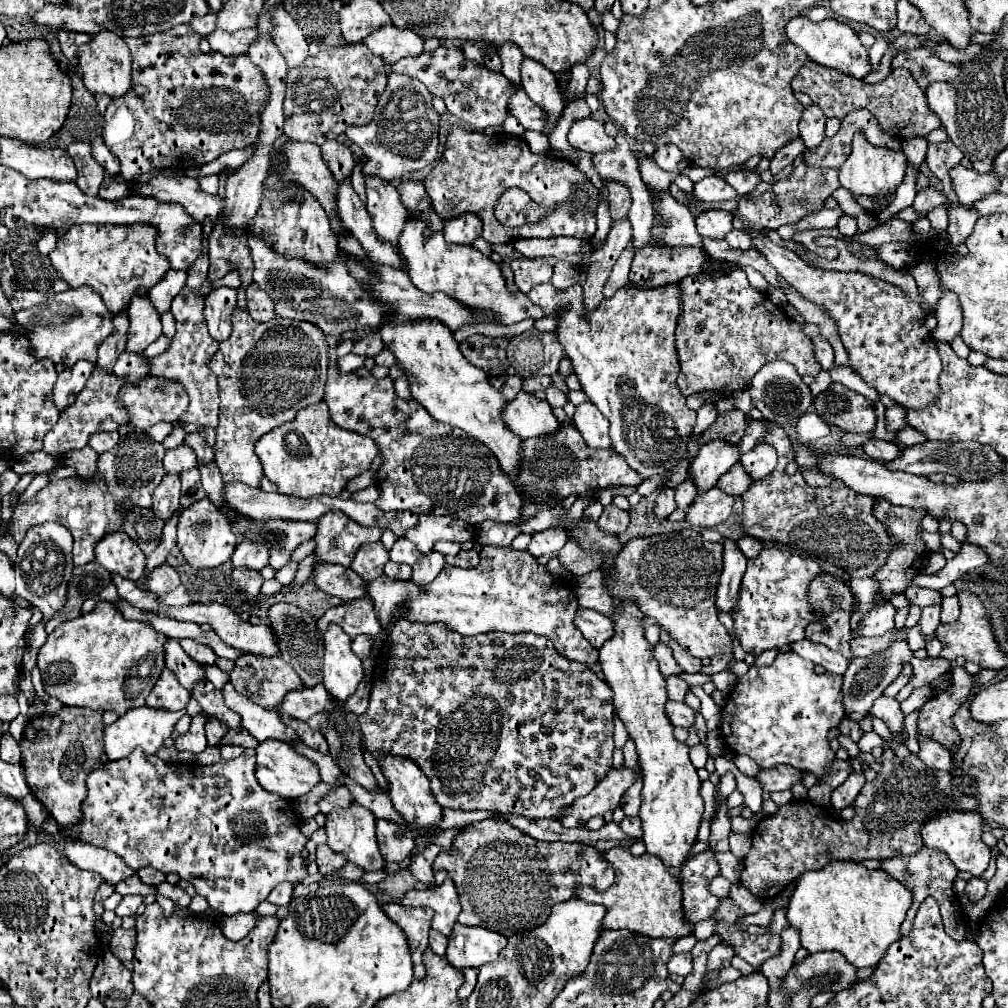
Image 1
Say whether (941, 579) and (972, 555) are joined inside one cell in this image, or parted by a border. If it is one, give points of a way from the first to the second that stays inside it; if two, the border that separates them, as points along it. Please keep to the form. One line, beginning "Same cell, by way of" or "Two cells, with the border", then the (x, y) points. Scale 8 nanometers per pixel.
Same cell, by way of (943, 576)

